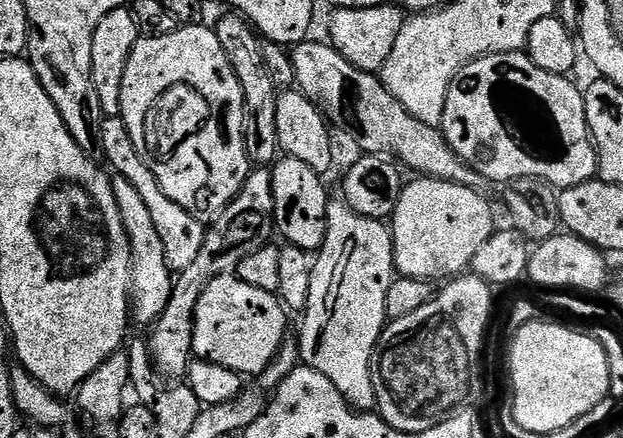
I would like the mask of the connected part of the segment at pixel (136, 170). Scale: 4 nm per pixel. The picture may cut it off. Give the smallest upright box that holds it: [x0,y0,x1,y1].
[98,117,206,272]

